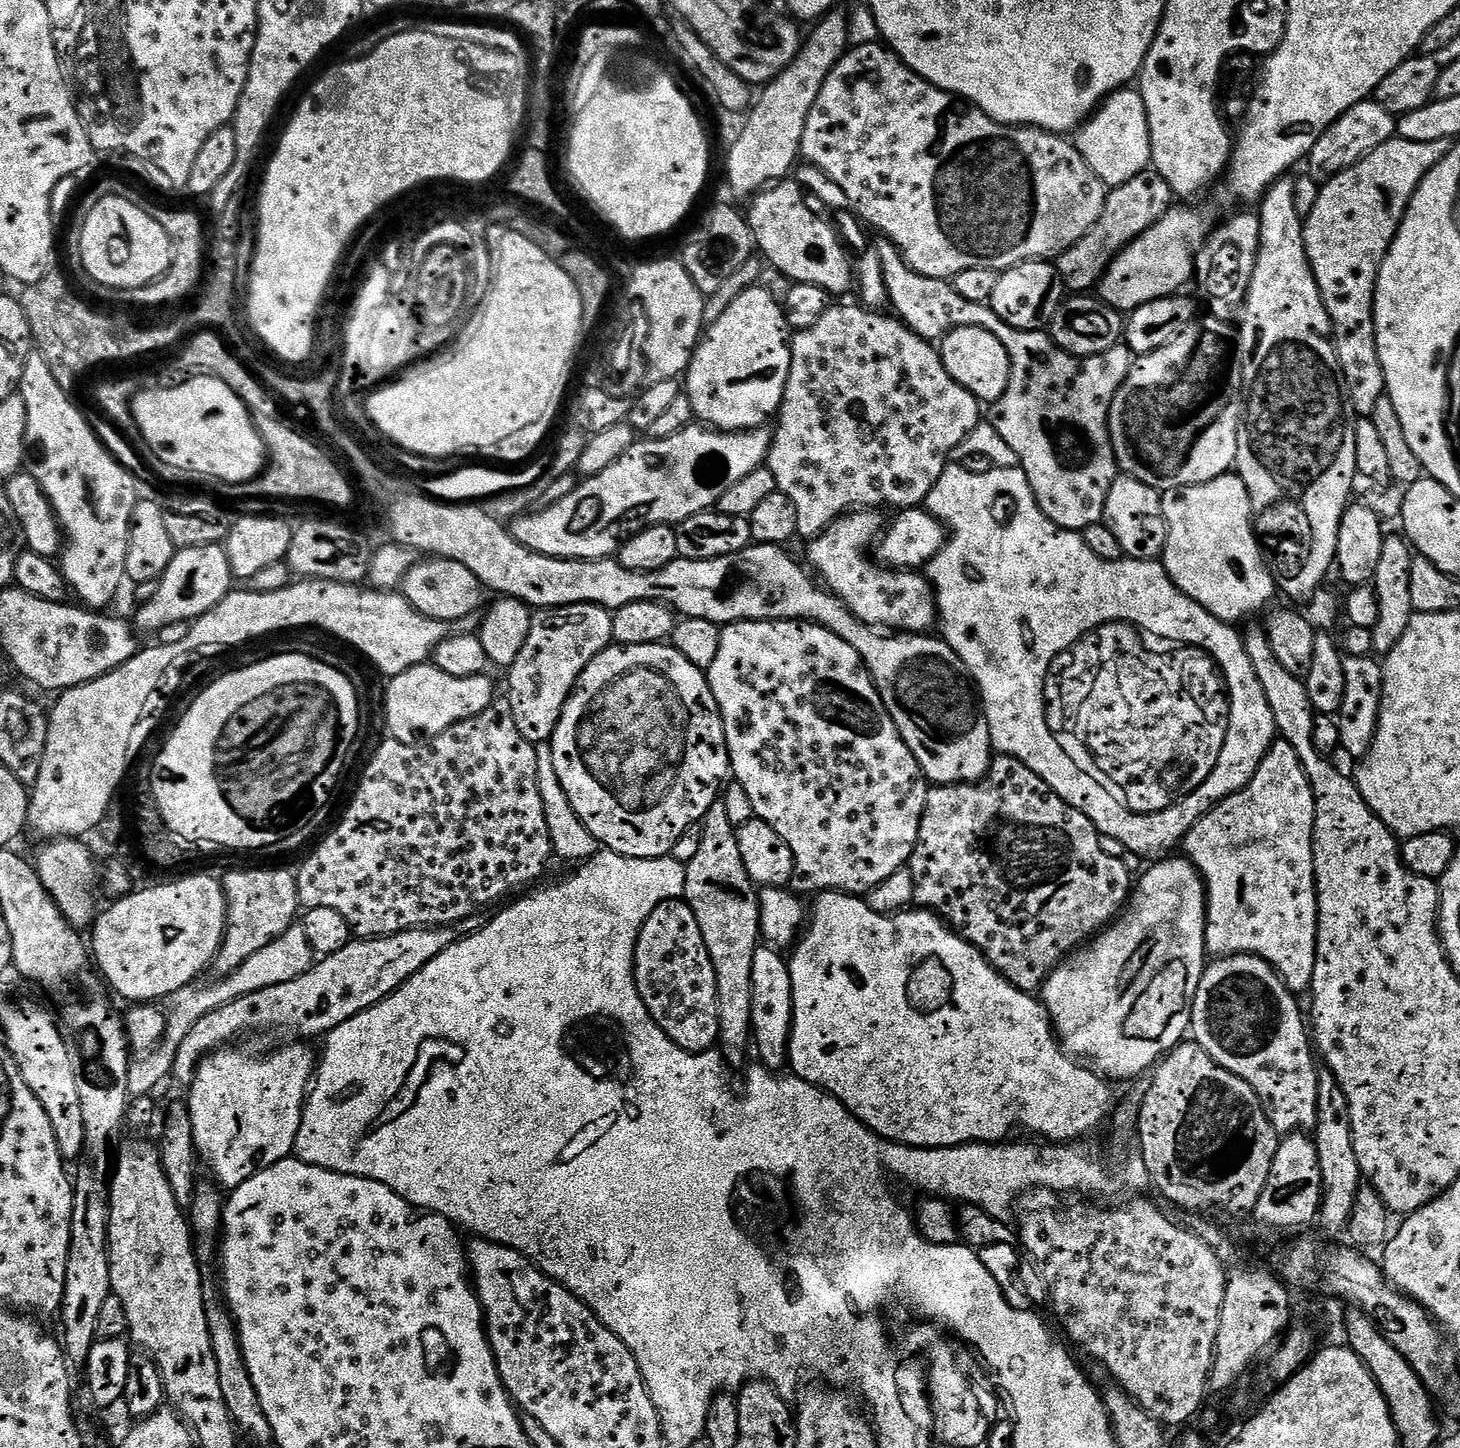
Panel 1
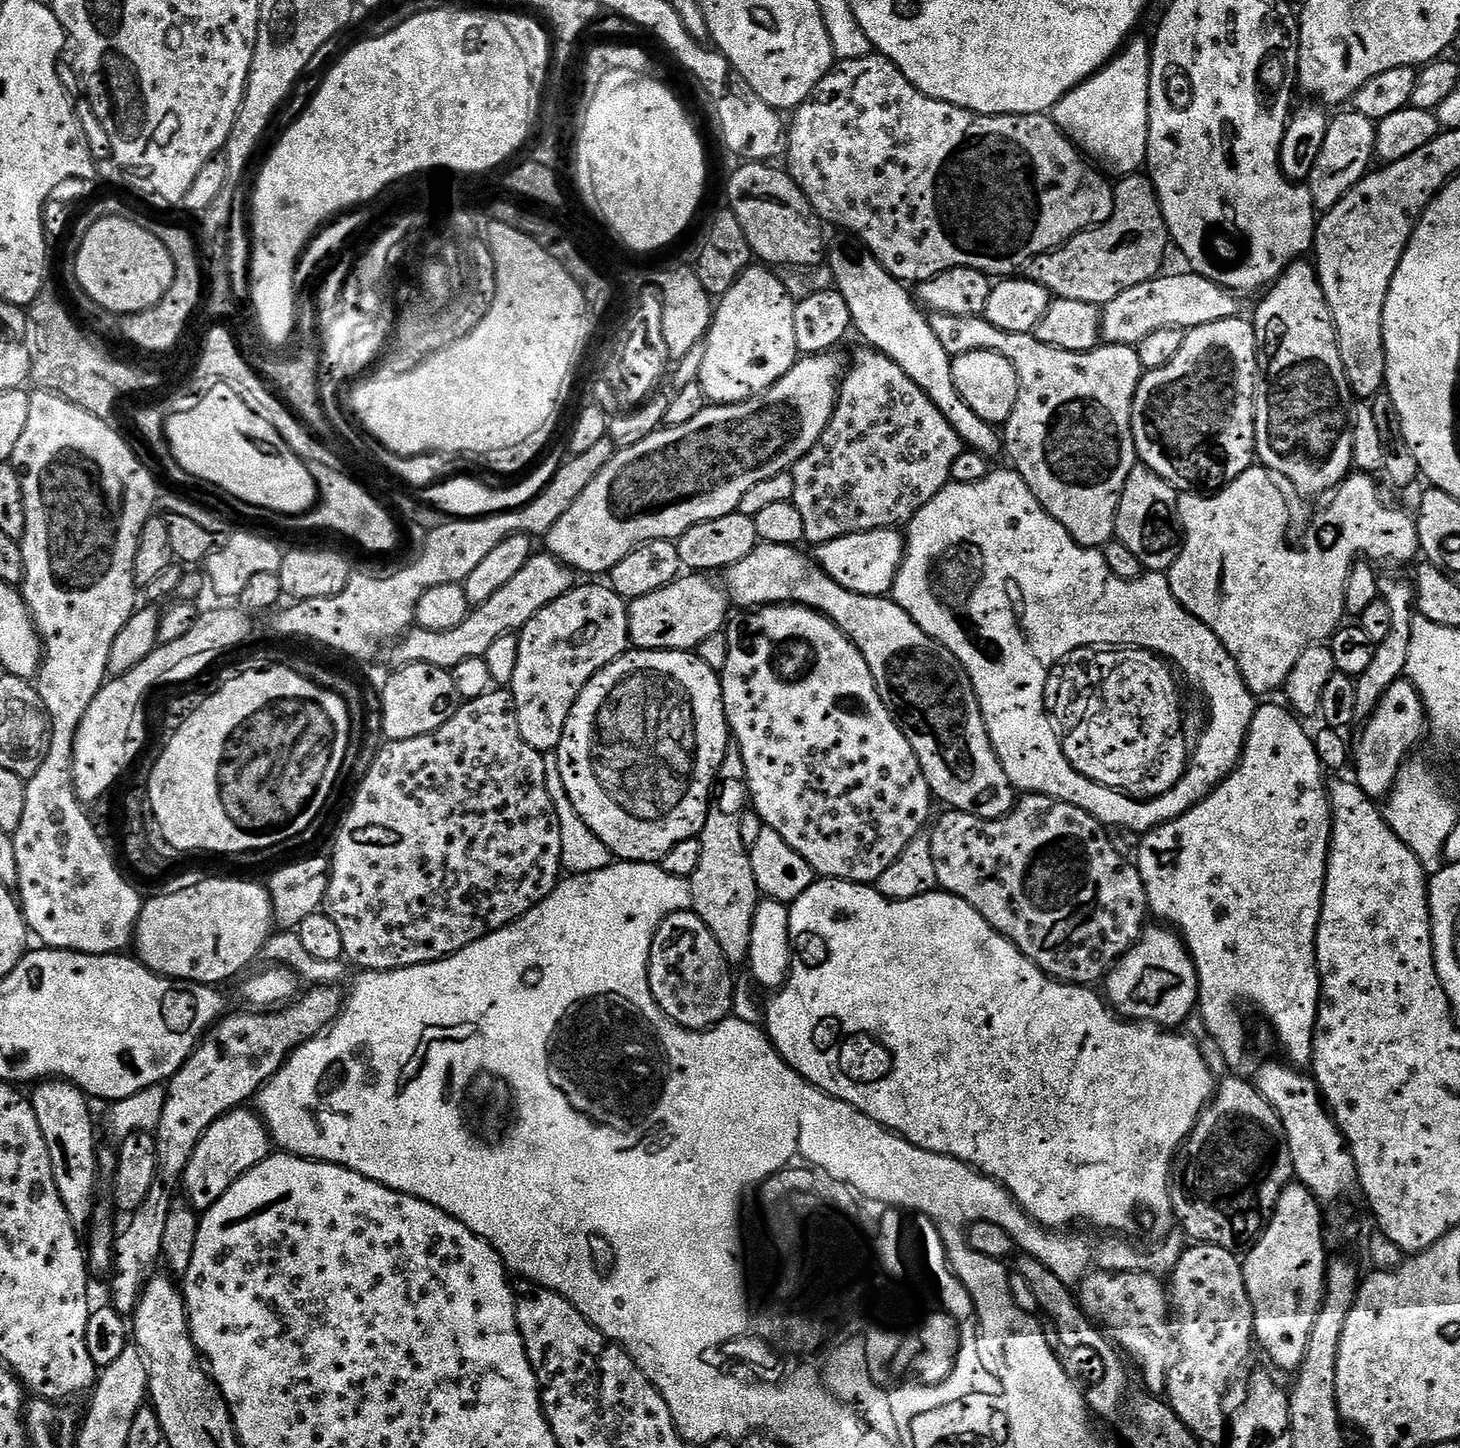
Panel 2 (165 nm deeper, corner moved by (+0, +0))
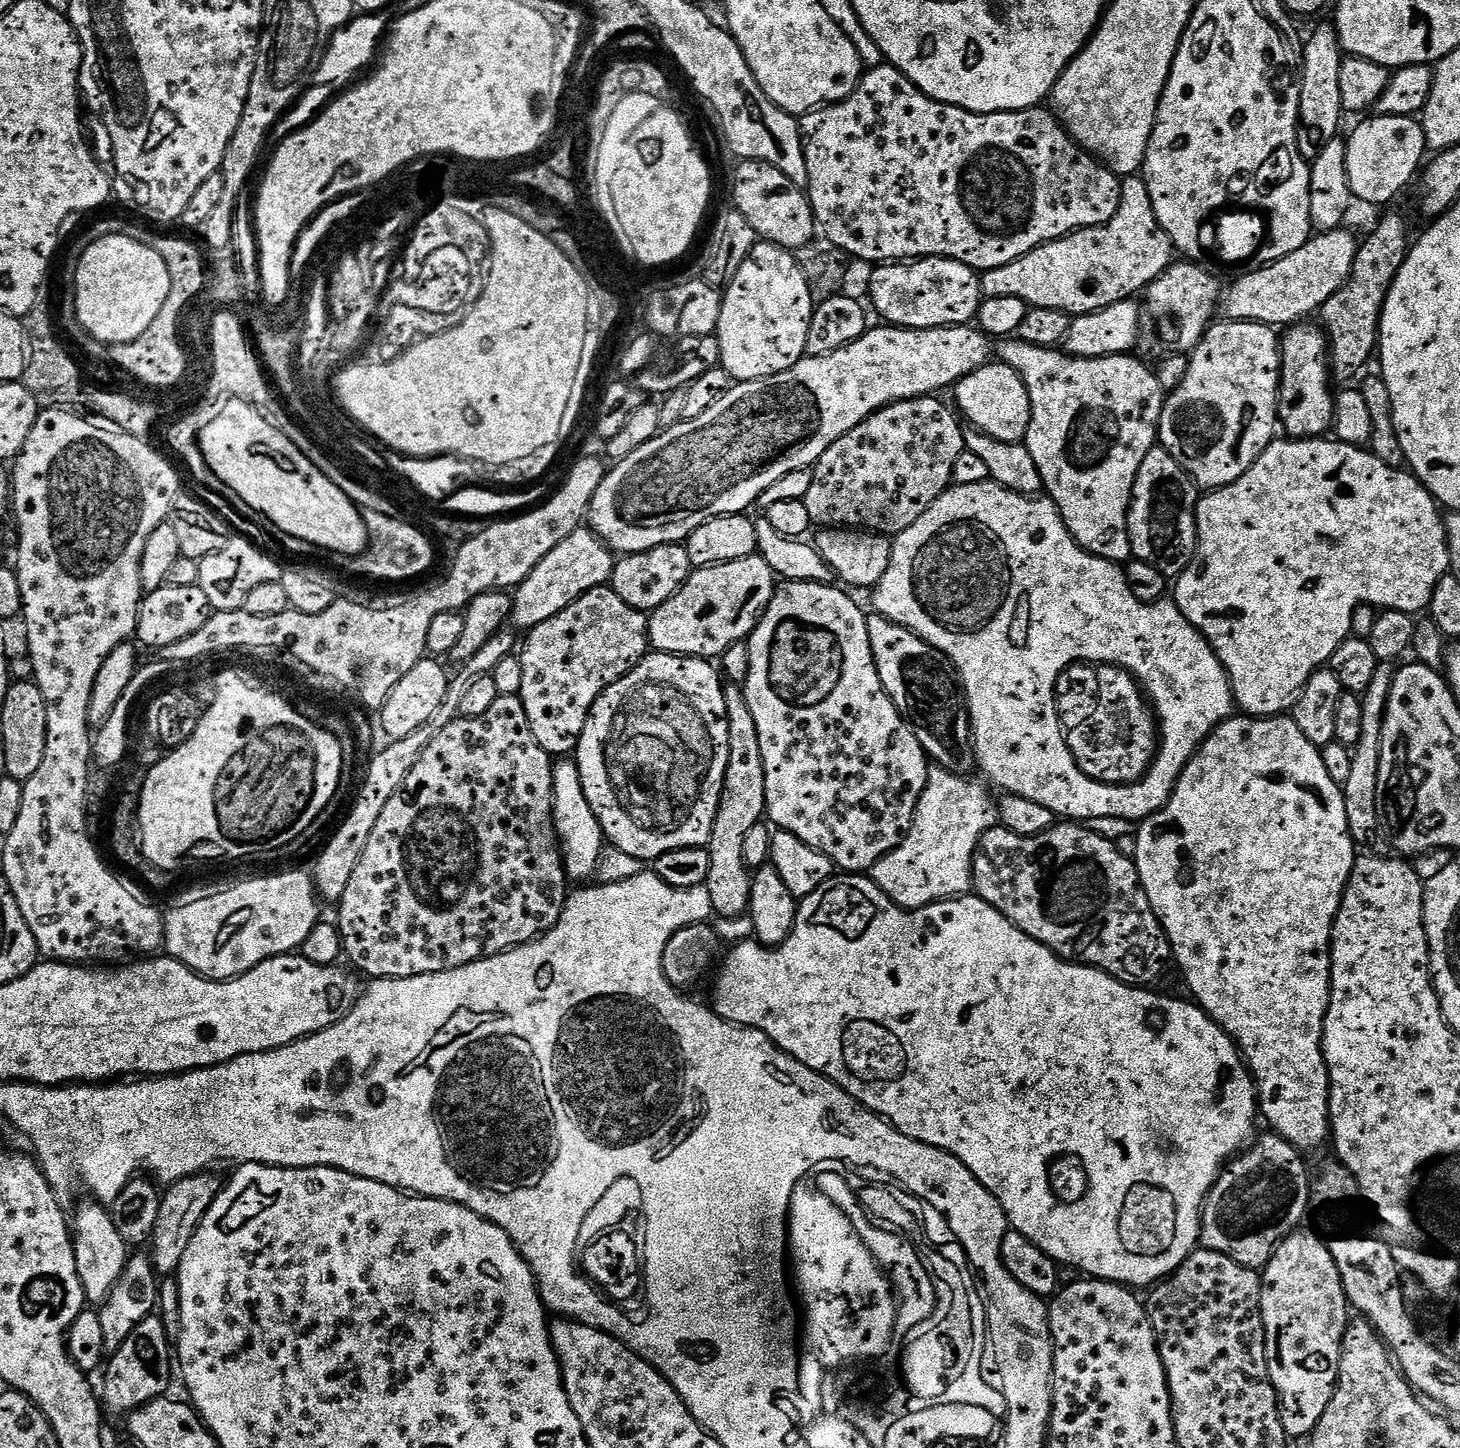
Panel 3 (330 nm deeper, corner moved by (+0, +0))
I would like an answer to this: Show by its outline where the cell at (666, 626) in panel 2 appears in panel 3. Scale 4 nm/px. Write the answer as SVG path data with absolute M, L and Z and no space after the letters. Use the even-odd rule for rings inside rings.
M757 554L747 556L746 558L738 558L734 562L726 562L725 564L715 564L709 568L695 569L689 575L688 581L685 582L677 592L672 595L670 599L662 606L658 606L648 616L648 642L649 645L657 652L669 652L671 656L695 656L697 658L719 658L723 656L724 651L730 646L747 641L748 637L752 635L752 632L756 628L756 623L760 620L760 615L767 608L768 604L772 600L772 594L774 591L774 575L770 566L766 564L763 558Z

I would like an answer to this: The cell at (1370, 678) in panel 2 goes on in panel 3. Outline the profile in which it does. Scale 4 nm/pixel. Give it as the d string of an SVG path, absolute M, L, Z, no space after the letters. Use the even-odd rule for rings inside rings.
M1377 663L1374 678L1370 678L1368 689L1362 694L1361 706L1361 736L1352 752L1350 778L1346 778L1342 785L1344 805L1348 830L1353 837L1367 830L1368 824L1376 824L1378 813L1376 810L1376 786L1378 780L1378 766L1380 765L1380 731L1384 725L1384 707L1388 705L1388 695L1392 689L1392 679L1396 677L1396 668L1391 663Z

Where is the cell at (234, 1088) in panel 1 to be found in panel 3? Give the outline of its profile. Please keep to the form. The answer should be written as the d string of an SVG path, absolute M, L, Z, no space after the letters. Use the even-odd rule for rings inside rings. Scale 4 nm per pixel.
M201 1174L177 1180L175 1184L167 1185L166 1191L161 1195L158 1222L154 1222L150 1241L152 1266L161 1277L168 1278L179 1273L182 1254L186 1254L190 1238L194 1238L196 1227L200 1225L206 1210L210 1210L214 1198L220 1193L222 1180L212 1175L216 1174Z

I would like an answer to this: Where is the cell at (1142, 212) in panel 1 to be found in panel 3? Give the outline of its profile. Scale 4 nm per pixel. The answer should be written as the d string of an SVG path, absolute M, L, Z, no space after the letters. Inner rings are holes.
M1129 176L1120 185L1120 205L1114 214L1114 218L1110 218L1110 222L1099 224L1093 228L1079 228L1078 231L1063 236L1057 240L1046 242L1042 246L1038 246L1034 250L1030 250L1030 254L1026 254L1022 258L1018 258L1014 262L1010 262L1006 266L998 266L994 270L983 273L980 276L980 290L985 297L993 296L994 298L1018 298L1023 304L1027 304L1029 308L1045 308L1046 310L1058 310L1064 312L1069 318L1081 316L1082 314L1090 314L1102 310L1106 306L1110 306L1119 300L1126 300L1135 297L1137 294L1143 293L1149 284L1158 279L1162 273L1167 270L1174 260L1174 245L1171 238L1164 233L1164 228L1158 222L1158 218L1154 214L1154 206L1150 202L1150 194L1146 182L1139 176Z

